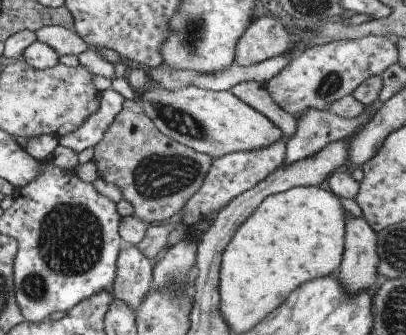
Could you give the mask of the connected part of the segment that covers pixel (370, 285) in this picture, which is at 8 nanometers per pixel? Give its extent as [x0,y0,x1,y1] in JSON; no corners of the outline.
[336,214,380,294]

